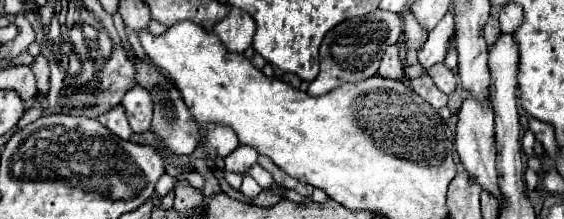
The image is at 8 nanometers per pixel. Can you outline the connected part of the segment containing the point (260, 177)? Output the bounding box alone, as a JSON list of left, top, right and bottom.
[246,163,275,190]

